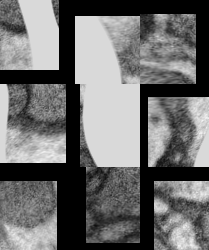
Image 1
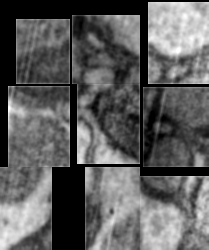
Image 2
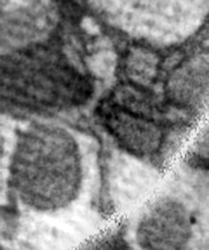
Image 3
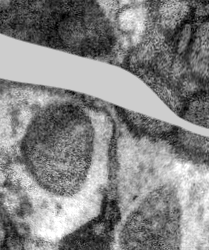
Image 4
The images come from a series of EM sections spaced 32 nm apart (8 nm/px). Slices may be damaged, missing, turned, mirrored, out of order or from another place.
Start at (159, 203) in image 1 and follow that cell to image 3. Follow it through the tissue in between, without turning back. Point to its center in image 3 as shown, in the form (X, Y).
(88, 23)

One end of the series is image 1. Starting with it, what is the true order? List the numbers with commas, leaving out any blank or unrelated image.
1, 3, 2, 4

